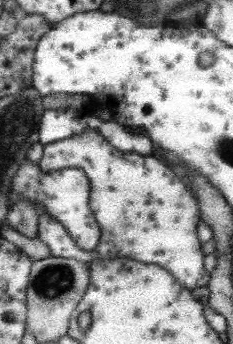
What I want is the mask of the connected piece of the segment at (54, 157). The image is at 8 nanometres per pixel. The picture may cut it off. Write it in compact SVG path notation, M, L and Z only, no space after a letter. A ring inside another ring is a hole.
M93 129L44 146L38 165L48 171L65 168L84 170L93 189L93 213L97 213L97 221L101 221L101 229L105 229L105 241L100 240L93 251L85 251L75 245L69 232L55 218L41 214L38 238L50 247L51 256L73 258L87 264L95 260L129 257L135 261L139 259L141 263L161 265L190 290L209 283L210 273L203 267L205 255L201 253L201 243L197 239L197 224L202 220L199 201L175 171L161 163L156 155L119 151L105 141L103 134Z

